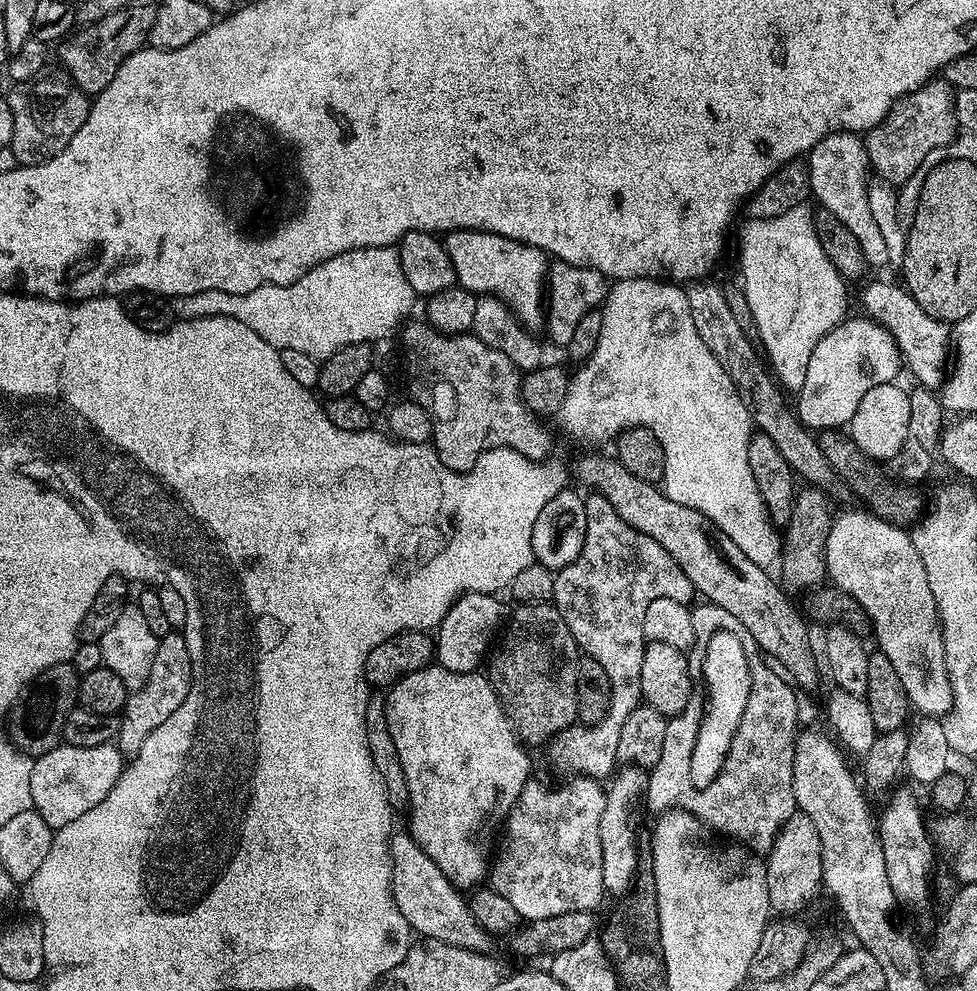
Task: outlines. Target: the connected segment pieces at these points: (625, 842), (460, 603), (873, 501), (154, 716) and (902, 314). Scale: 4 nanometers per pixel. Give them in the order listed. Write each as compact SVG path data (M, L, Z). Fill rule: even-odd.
M621 767L611 777L612 785L607 785L604 793L606 810L602 810L602 826L598 826L598 834L602 834L602 886L609 897L627 896L636 882L638 870L636 838L642 828L640 811L645 811L646 808L648 777L649 773L643 768Z
M468 592L456 599L446 618L442 618L439 628L434 632L435 663L439 667L455 672L474 672L485 663L506 620L506 608L504 612L504 604L500 598L490 592Z
M824 430L819 433L820 448L826 454L834 470L848 485L853 493L857 492L865 500L867 507L883 520L891 520L893 524L912 526L921 519L925 511L924 500L920 497L919 487L911 483L901 482L884 473L884 468L879 459L865 454L865 452L853 442L851 435L844 430Z
M170 630L158 639L158 650L154 650L154 662L150 665L150 674L140 691L131 693L124 703L124 711L120 713L120 734L118 747L125 757L131 758L142 750L142 742L182 706L186 694L192 685L192 659L183 635L179 631Z
M876 280L864 288L864 308L869 317L887 330L894 338L900 351L905 369L912 371L913 381L917 385L931 390L944 387L946 369L950 364L950 328L947 323L922 310L918 302L908 293L907 288L888 280Z

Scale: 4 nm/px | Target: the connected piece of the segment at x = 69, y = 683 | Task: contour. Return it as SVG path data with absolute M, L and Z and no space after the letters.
M71 663L55 664L39 672L26 685L27 691L12 703L12 711L6 717L9 722L7 739L12 741L18 752L23 752L25 757L35 758L54 750L61 743L66 714L70 714L70 710L78 704L80 677L81 674Z

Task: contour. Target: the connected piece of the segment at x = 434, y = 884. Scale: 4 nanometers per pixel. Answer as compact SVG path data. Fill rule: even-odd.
M397 831L390 841L390 862L392 863L392 897L402 914L406 918L408 927L417 937L430 940L441 940L450 946L465 948L471 952L491 953L494 936L486 931L474 918L469 908L469 901L462 895L461 889L454 887L438 870L438 866L418 846L418 842L407 831Z

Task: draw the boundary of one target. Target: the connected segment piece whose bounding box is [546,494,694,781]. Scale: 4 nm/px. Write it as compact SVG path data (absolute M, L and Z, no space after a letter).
M589 495L584 505L586 542L582 554L578 554L570 566L555 573L550 600L556 605L558 614L562 614L566 626L570 626L577 648L598 662L604 672L604 680L610 689L608 715L597 724L562 730L547 745L546 751L558 767L573 768L573 773L603 781L613 775L618 764L616 754L622 722L630 718L635 708L641 707L644 699L642 658L646 647L646 609L657 598L674 598L674 602L691 605L694 589L690 578L686 578L668 551L654 538L639 532L633 524L627 524L605 496Z

